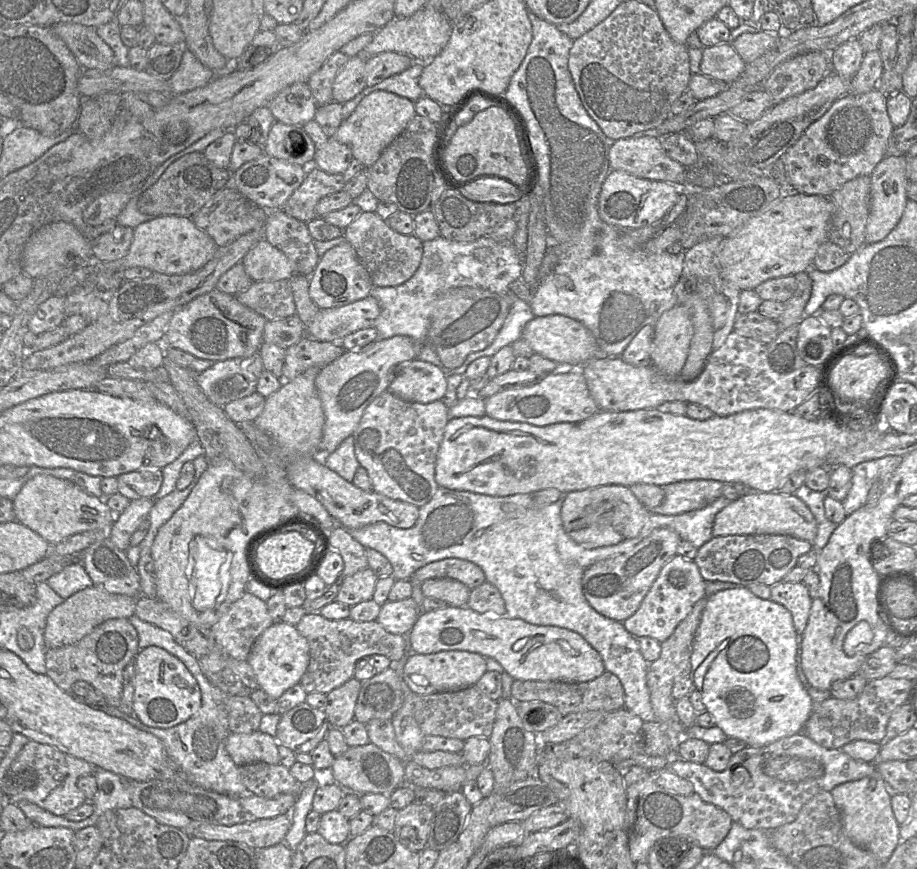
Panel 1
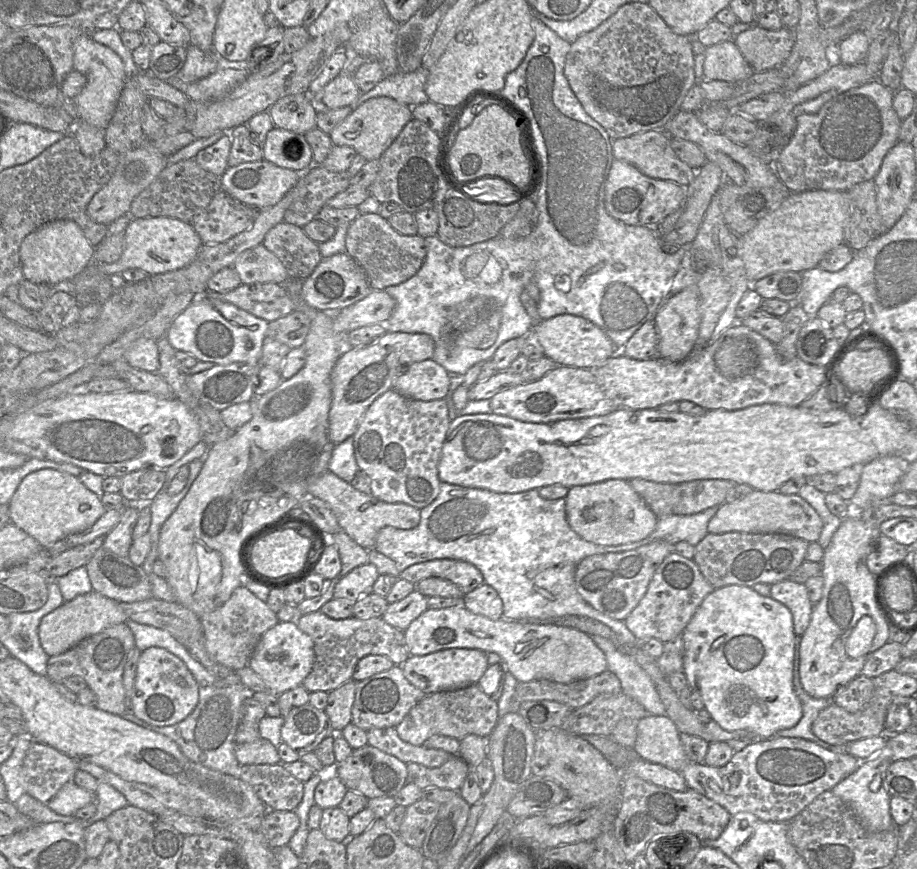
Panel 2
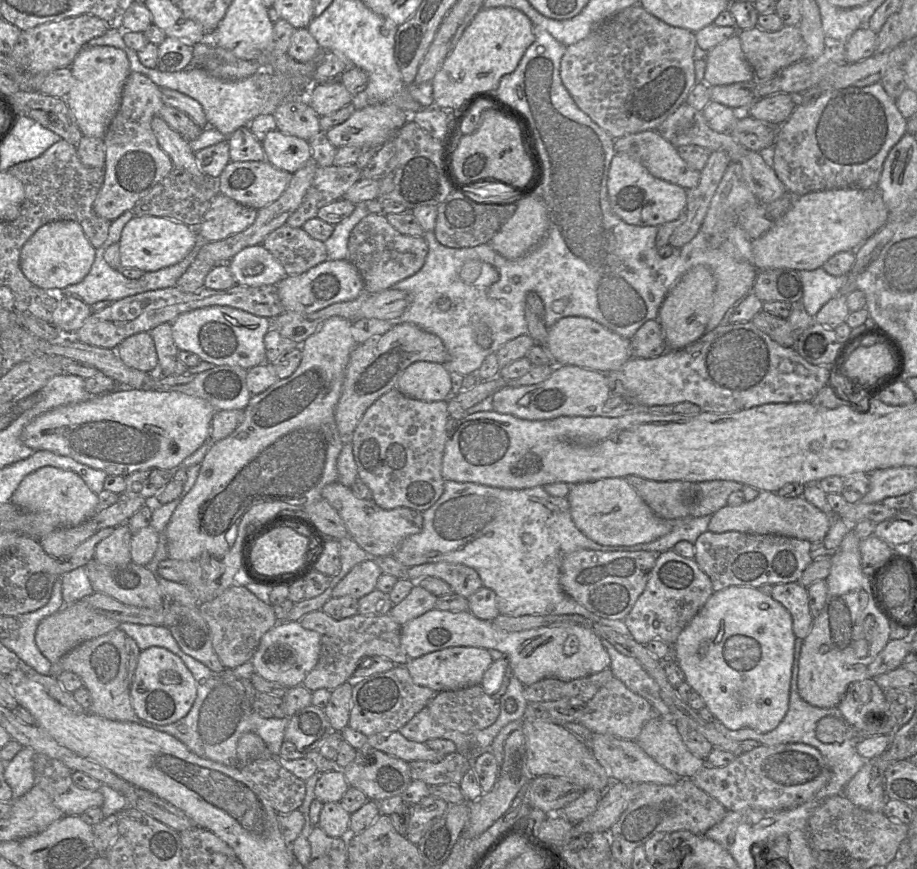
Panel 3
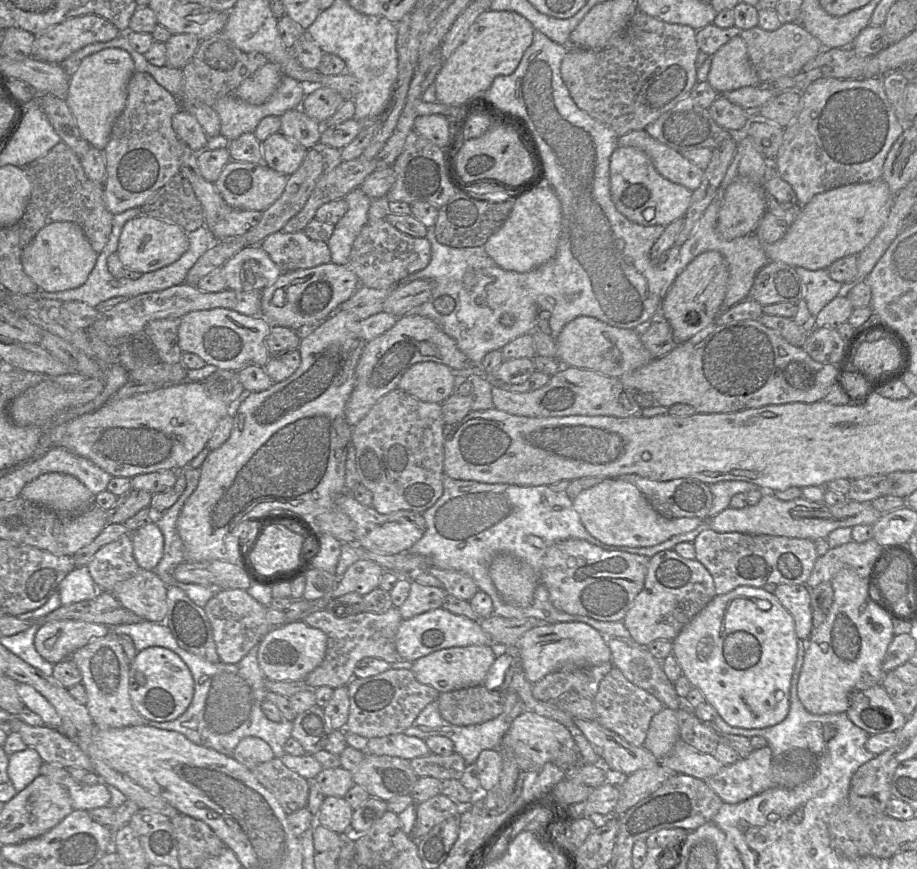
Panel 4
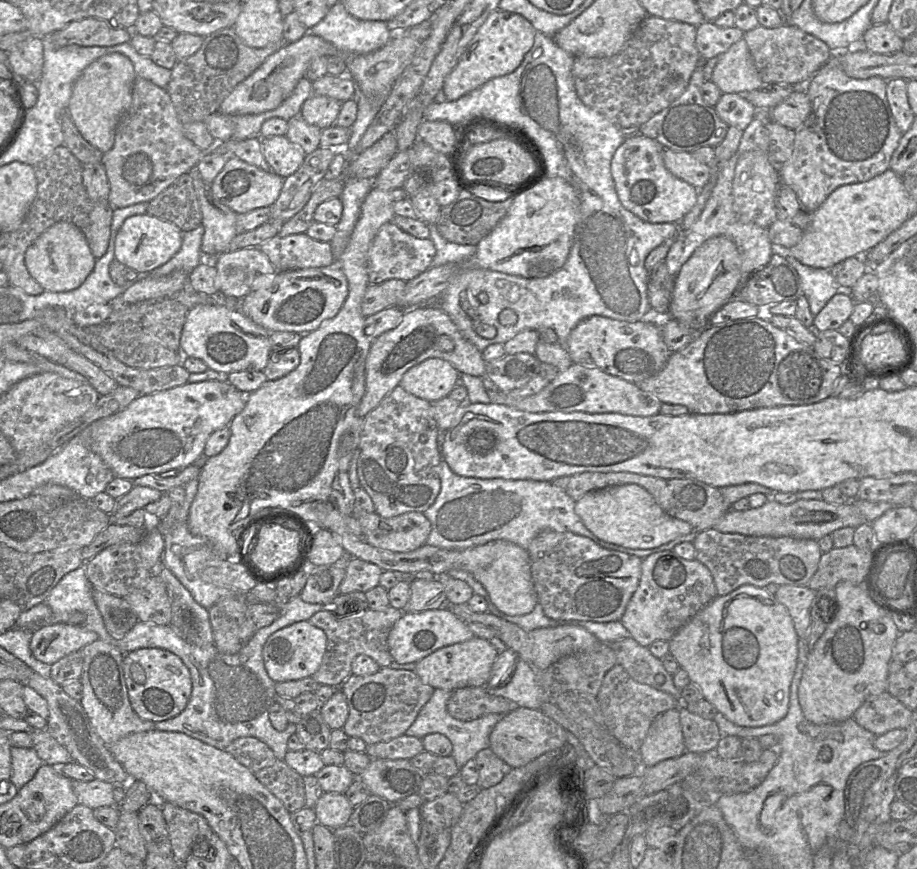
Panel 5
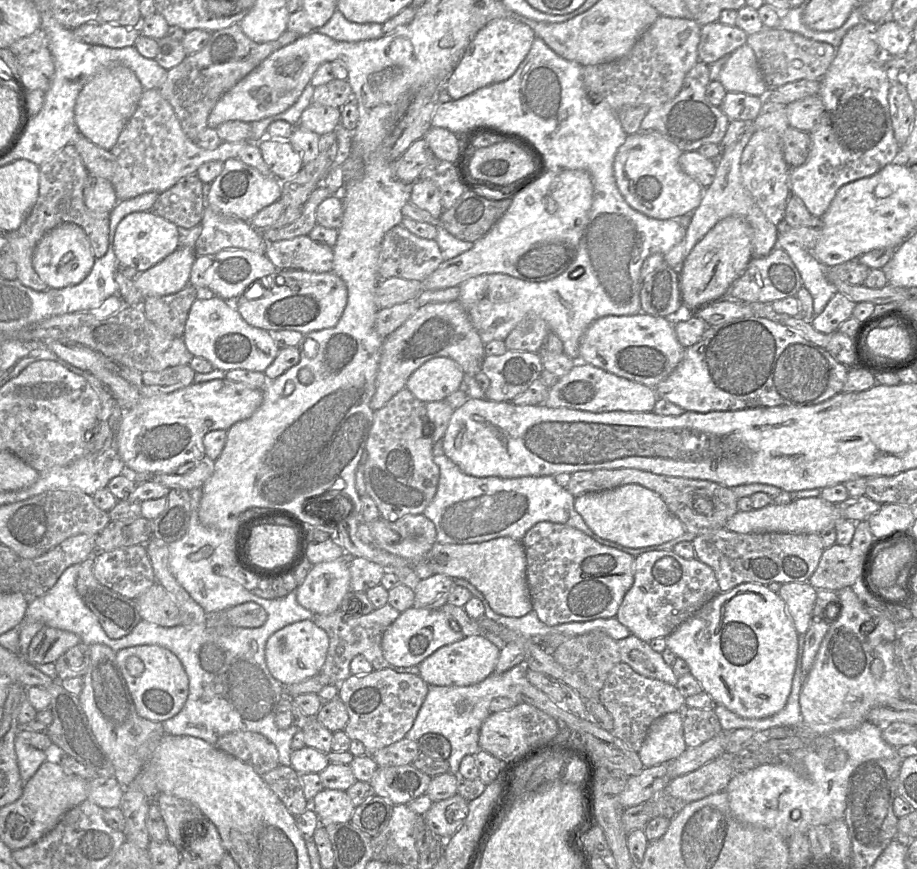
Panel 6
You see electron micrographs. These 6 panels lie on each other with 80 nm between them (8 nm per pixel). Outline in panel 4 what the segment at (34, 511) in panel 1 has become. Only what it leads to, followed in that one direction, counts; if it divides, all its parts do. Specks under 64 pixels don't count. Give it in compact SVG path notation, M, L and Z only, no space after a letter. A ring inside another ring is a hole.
M51 472L28 483L19 497L60 515L74 515L93 504L95 495L77 478Z

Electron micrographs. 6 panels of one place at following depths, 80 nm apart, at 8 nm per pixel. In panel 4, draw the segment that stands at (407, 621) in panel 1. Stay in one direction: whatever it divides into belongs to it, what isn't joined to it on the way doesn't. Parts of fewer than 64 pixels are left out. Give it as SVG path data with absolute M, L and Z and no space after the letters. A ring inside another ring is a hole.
M412 581L407 599L398 608L403 620L442 607L447 593L443 587L424 586Z

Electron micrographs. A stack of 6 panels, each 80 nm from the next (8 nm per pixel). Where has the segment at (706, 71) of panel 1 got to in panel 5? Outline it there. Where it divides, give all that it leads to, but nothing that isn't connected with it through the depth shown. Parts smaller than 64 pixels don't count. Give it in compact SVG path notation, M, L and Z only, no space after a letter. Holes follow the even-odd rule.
M744 39L717 58L711 81L722 93L745 93L765 85Z

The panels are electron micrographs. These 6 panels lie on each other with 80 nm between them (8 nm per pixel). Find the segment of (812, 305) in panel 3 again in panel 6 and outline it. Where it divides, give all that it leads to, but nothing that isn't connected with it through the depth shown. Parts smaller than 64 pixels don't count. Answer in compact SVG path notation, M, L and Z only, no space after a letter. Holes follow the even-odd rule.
M779 232L775 247L783 248L798 268L803 286L813 297L814 314L822 313L833 295L839 292L837 287L827 278L826 270L831 267L822 264L802 246L785 241Z

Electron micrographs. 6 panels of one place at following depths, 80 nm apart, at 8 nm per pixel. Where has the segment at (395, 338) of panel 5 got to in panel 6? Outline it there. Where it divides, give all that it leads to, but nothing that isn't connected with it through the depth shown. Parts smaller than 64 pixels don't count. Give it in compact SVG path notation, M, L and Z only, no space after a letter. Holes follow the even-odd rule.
M458 300L428 303L420 307L398 329L384 338L375 393L370 401L371 409L375 411L383 407L396 393L406 387L409 376L432 358L449 357L464 373L474 376L481 371L486 356L484 345L467 311Z

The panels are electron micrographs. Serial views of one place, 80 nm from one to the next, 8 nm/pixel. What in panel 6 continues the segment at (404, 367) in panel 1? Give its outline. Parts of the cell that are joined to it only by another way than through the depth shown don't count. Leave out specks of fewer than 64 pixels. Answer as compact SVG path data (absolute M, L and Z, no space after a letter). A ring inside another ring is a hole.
M436 357L418 367L407 379L406 388L428 403L444 400L459 389L464 379L460 366L449 357Z

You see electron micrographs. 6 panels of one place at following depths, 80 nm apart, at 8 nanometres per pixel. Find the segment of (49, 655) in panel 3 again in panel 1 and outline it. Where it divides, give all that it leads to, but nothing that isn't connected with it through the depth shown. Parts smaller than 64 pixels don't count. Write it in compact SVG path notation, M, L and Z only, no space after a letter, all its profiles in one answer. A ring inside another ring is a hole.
M94 585L76 592L48 615L44 632L46 649L74 644L106 620L128 619L135 613L135 599L136 597L109 593Z

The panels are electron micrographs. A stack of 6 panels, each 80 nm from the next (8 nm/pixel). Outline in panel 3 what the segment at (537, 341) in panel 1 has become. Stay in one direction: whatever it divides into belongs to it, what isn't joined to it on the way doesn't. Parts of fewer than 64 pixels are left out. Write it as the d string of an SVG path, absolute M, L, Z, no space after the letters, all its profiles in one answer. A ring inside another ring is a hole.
M567 316L548 328L546 349L558 365L575 365L607 373L620 368L631 355L630 339L606 328L599 322L582 316Z

